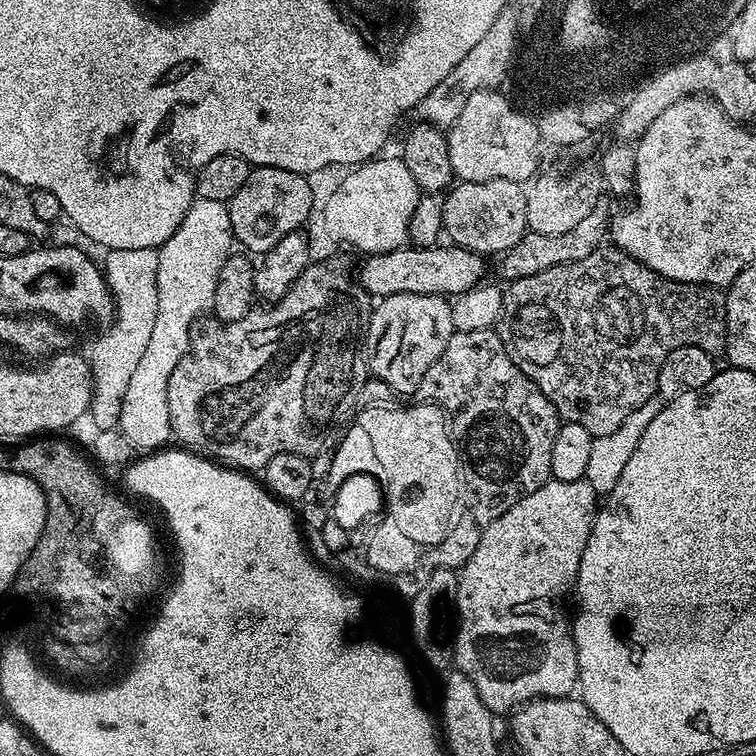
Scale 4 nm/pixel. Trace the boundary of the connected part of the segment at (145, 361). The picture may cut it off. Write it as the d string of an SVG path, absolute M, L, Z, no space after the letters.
M197 198L192 201L178 230L174 230L158 250L158 318L154 318L150 343L134 374L130 374L130 386L126 386L126 398L122 398L118 425L120 432L130 438L133 449L160 450L167 445L164 444L167 440L173 439L168 401L170 376L188 353L194 325L211 309L219 271L233 248L227 204Z

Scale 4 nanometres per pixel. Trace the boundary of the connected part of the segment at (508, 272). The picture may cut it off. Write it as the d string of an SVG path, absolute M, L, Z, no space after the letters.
M601 202L578 222L578 226L566 234L538 234L525 232L524 236L510 250L506 250L500 257L500 276L504 282L511 282L518 278L530 278L530 274L538 274L542 270L550 270L550 266L566 266L570 262L582 262L589 254L594 254L606 240L610 232L610 212L608 216L607 203Z

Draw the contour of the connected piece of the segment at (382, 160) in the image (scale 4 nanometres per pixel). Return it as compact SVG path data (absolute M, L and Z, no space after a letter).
M380 156L365 161L345 173L348 182L334 194L334 198L330 200L328 210L326 210L326 230L328 230L328 234L332 238L350 240L350 248L360 249L364 251L364 254L380 255L388 253L390 250L403 247L409 241L412 219L416 214L417 203L422 195L404 160L398 156L396 158L386 157Z

